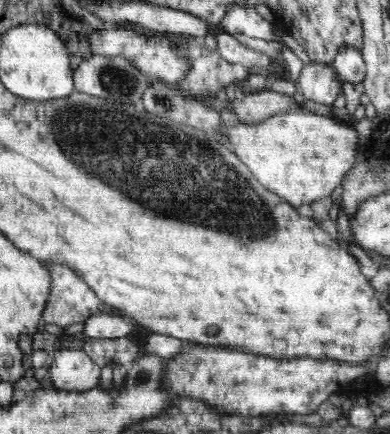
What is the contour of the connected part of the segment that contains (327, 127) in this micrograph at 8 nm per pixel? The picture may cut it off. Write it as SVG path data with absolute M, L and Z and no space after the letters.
M292 107L284 114L278 114L257 124L245 124L240 122L230 127L225 133L223 141L240 158L242 163L257 178L258 183L266 190L275 193L285 202L292 204L295 208L301 204L310 204L330 196L336 188L342 185L344 174L356 161L356 146L358 132L346 124L346 120L325 115L317 115L312 112L305 113L301 107Z

